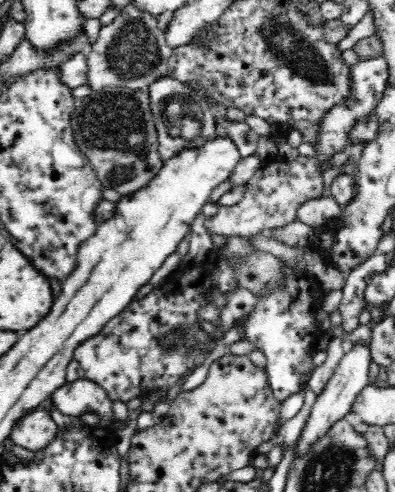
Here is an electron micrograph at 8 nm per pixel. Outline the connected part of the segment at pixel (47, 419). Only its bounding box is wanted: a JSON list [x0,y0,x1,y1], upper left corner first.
[9,406,58,452]

